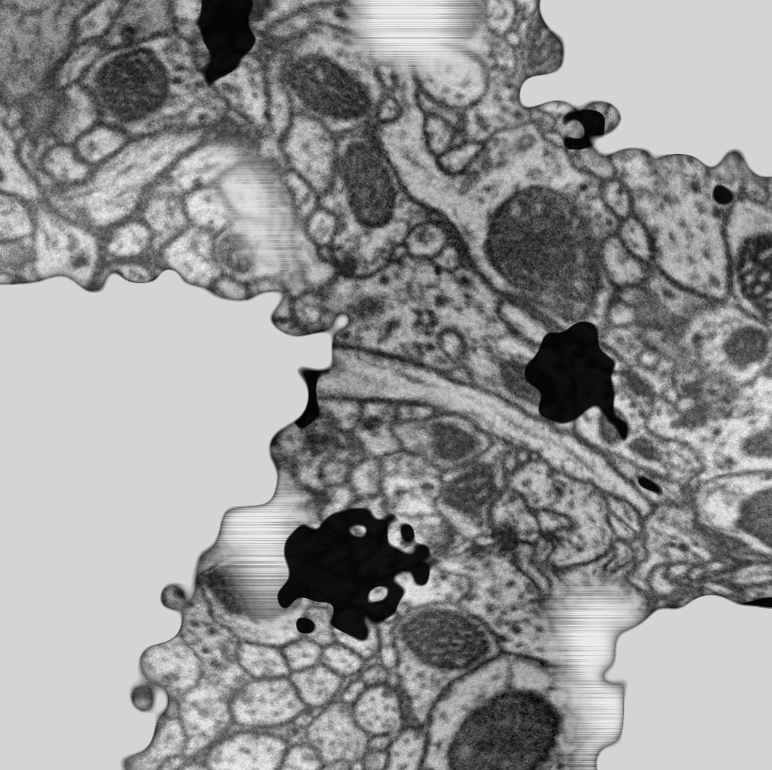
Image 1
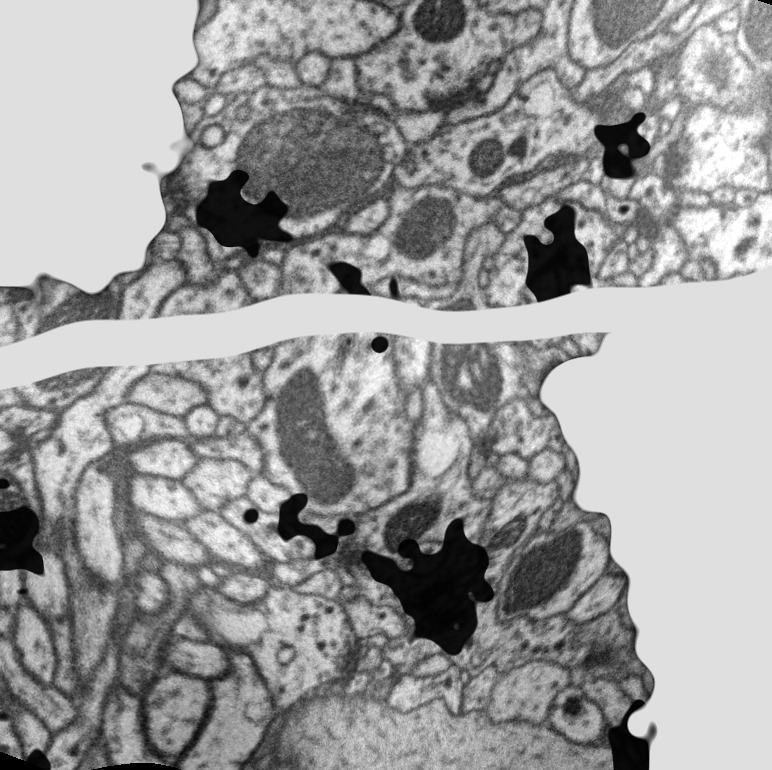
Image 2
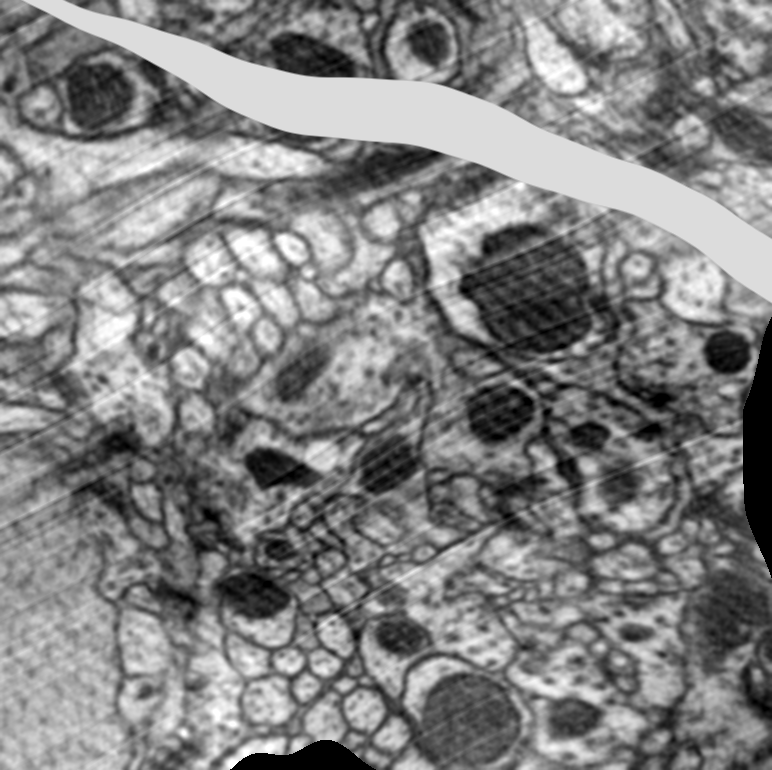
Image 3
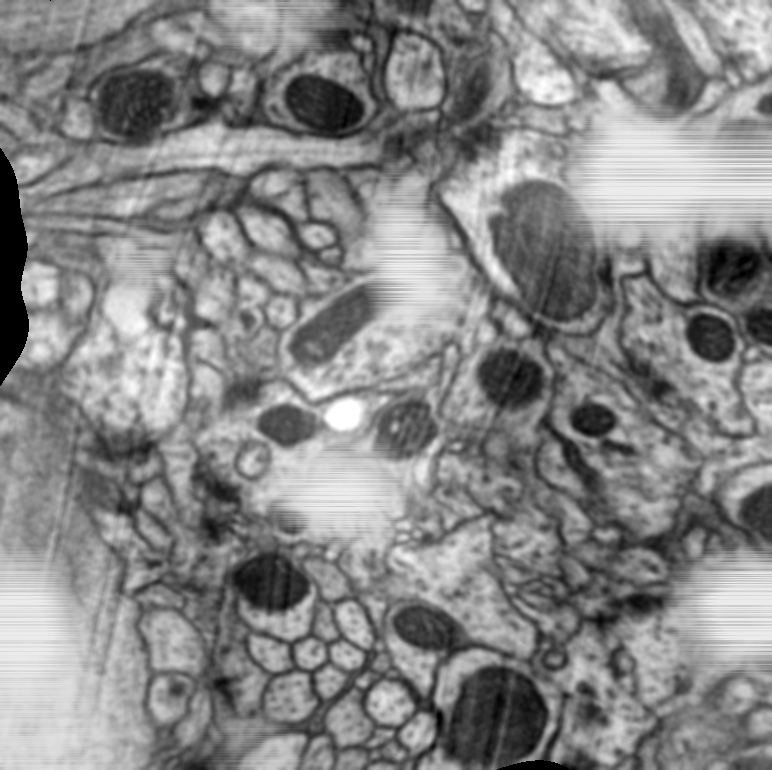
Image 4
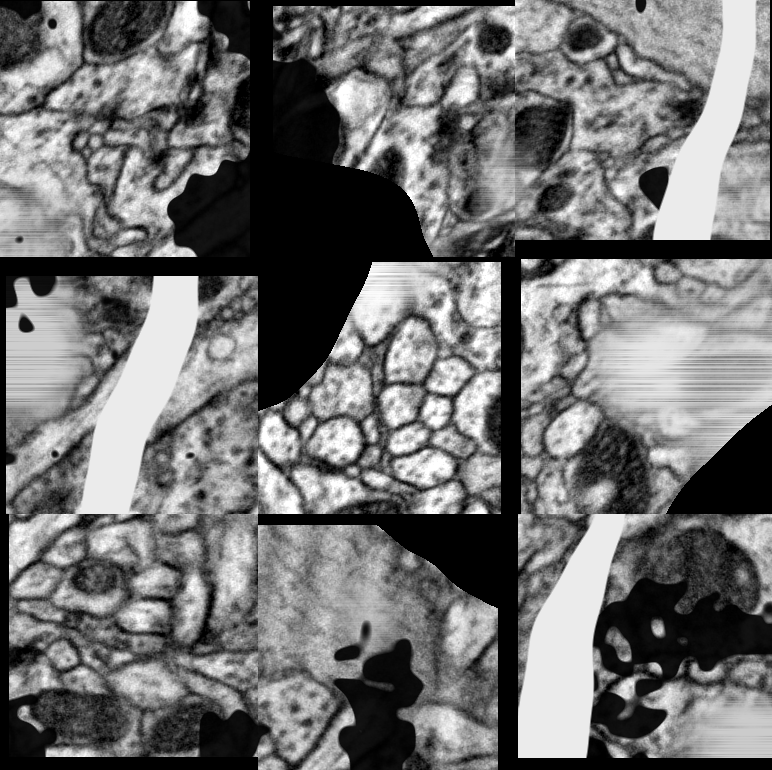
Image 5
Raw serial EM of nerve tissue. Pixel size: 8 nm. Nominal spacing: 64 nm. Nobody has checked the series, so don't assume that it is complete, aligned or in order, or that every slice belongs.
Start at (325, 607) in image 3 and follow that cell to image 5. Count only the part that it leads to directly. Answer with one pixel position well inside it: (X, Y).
(484, 470)

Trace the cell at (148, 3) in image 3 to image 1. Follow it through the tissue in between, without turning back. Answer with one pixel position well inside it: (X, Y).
(196, 1)

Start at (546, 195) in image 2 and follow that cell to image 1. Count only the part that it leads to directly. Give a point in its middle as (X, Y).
(627, 514)

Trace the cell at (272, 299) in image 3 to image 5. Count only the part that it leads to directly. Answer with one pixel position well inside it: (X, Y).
(98, 588)

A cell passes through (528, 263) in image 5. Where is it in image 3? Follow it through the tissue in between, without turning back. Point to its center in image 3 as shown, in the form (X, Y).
(397, 280)

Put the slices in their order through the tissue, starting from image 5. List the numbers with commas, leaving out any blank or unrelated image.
5, 1, 2, 4, 3

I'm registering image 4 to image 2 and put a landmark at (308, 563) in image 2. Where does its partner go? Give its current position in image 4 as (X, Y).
(221, 356)

